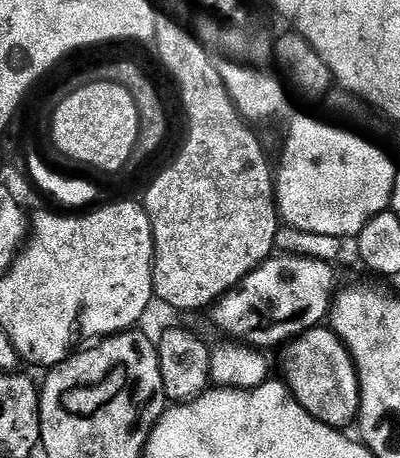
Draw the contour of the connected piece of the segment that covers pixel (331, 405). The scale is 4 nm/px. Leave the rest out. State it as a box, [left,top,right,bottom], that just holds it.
[283,328,361,431]

